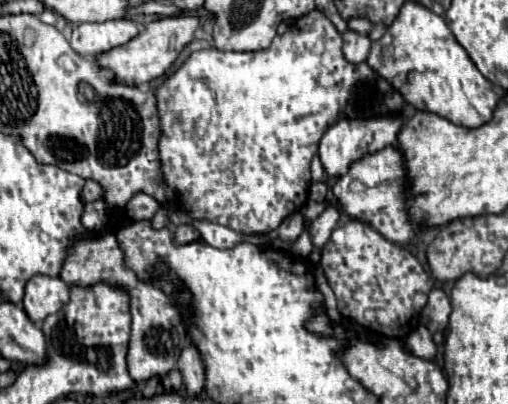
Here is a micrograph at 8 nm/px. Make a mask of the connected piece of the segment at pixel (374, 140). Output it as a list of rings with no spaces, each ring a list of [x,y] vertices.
[[[381,115],[377,119],[347,119],[347,117],[339,119],[333,127],[325,131],[325,135],[319,141],[319,155],[323,169],[329,173],[329,177],[345,175],[349,163],[361,159],[367,153],[375,153],[379,149],[395,145],[401,125],[403,125],[403,115]]]

